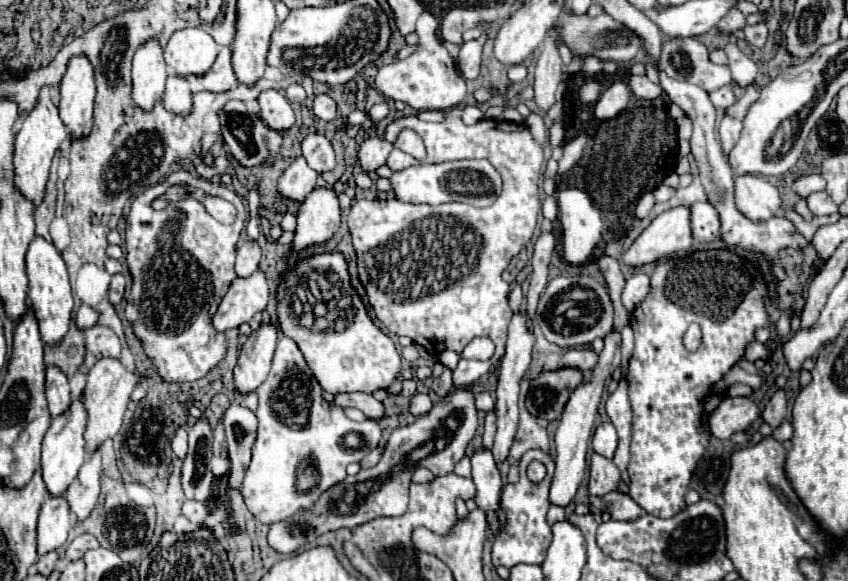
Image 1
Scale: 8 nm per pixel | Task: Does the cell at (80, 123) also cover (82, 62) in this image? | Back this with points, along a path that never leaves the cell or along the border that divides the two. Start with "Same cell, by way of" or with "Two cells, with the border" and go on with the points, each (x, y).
Same cell, by way of (79, 93)

